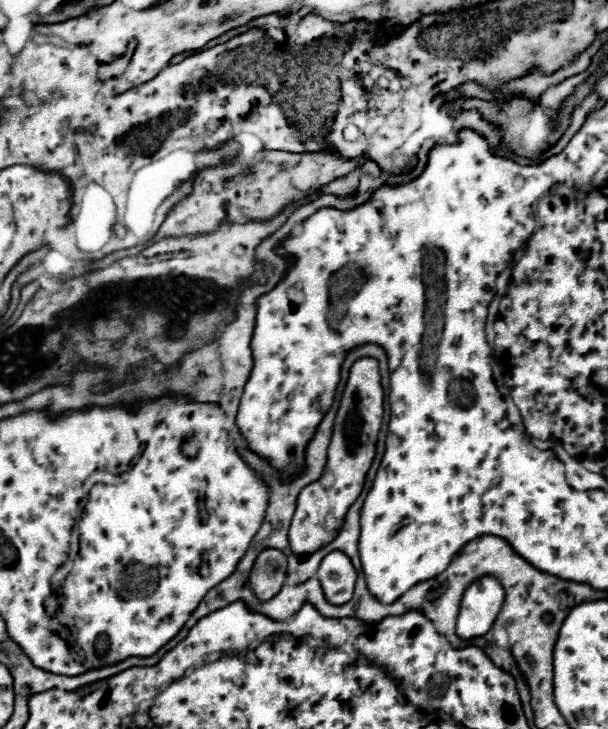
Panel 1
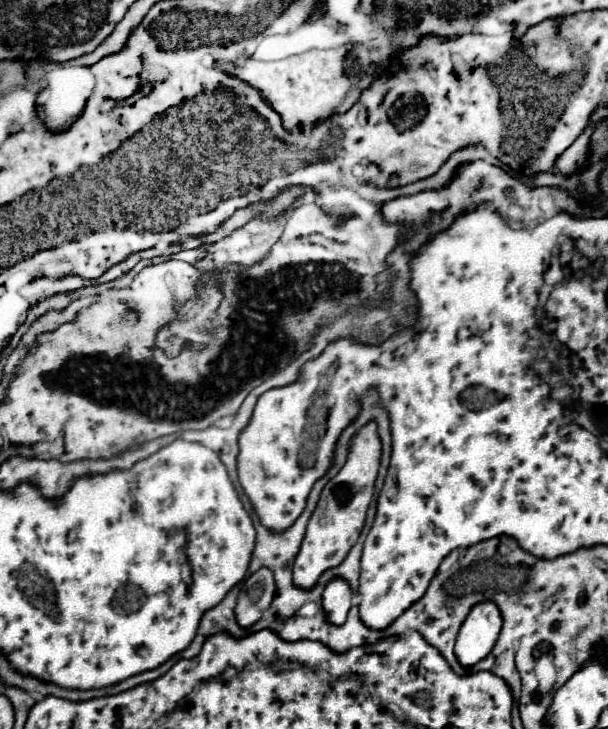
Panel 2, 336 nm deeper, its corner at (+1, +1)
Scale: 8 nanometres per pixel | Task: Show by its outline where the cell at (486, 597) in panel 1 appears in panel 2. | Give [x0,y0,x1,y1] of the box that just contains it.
[454,601,502,667]

